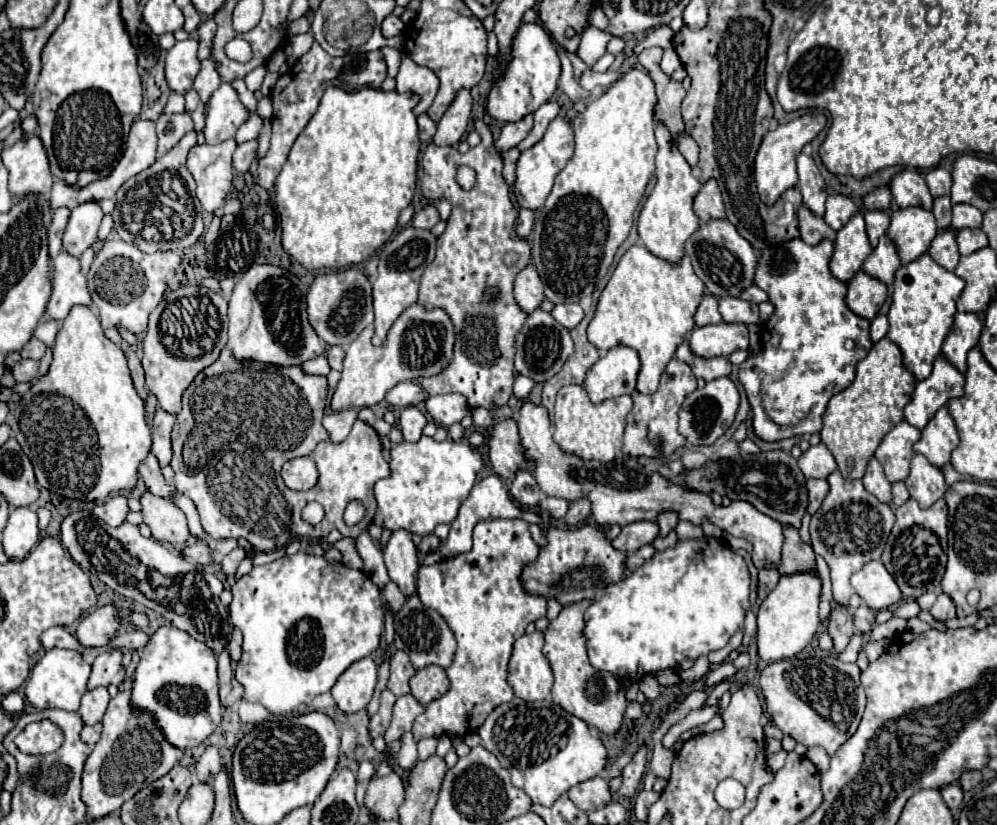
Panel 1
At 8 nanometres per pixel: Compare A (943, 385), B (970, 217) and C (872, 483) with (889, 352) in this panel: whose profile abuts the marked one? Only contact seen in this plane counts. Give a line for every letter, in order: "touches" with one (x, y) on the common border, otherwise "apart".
A: touches (909, 400)
B: apart
C: touches (866, 466)

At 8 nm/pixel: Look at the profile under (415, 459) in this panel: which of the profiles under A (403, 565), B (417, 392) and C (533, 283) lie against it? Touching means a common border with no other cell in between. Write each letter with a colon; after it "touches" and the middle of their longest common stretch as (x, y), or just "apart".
A: touches (403, 528)
B: apart
C: apart

